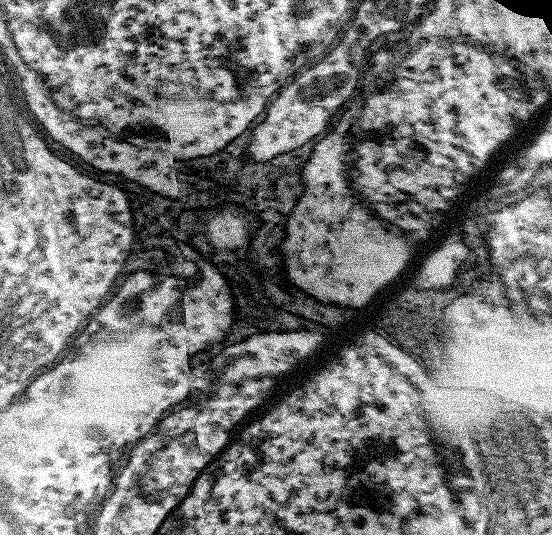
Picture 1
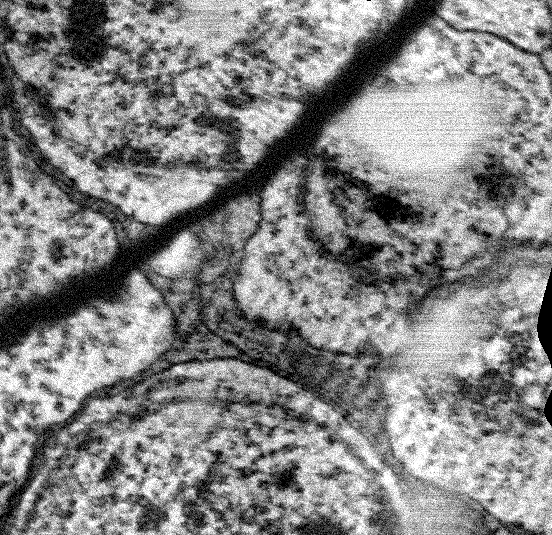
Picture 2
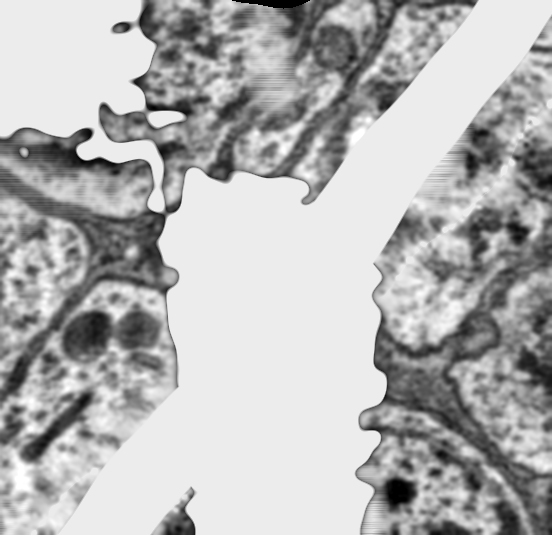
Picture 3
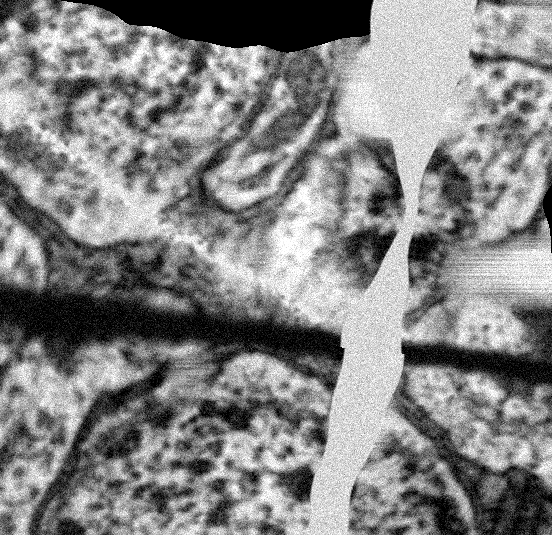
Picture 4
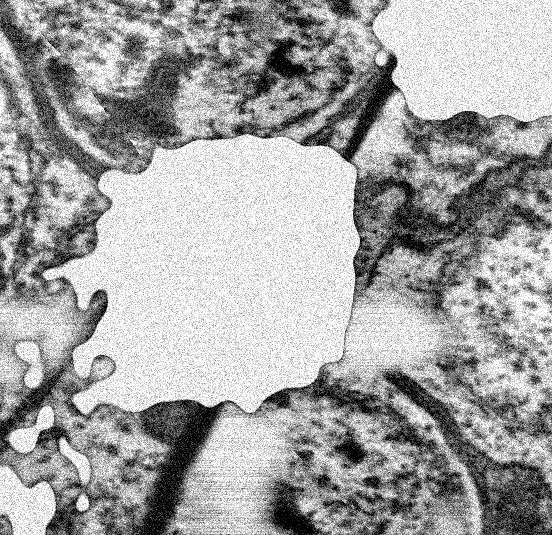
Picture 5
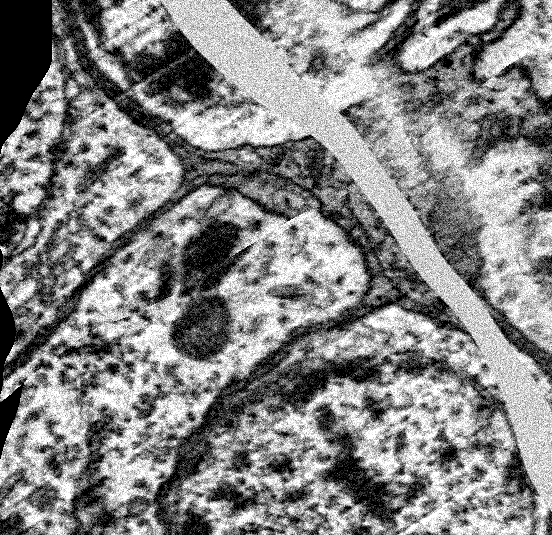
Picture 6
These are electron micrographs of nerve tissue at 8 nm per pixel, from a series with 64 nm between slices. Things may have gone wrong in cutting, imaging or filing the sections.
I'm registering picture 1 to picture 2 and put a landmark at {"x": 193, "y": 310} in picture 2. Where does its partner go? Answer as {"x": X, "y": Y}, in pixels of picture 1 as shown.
{"x": 260, "y": 282}

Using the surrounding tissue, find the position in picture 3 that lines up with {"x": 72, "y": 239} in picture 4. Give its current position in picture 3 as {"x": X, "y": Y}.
{"x": 104, "y": 218}

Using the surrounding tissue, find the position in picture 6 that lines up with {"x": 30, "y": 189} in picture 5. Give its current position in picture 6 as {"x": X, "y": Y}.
{"x": 61, "y": 121}

